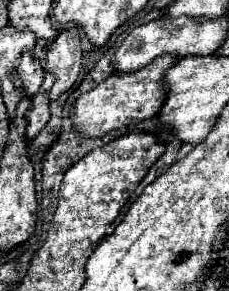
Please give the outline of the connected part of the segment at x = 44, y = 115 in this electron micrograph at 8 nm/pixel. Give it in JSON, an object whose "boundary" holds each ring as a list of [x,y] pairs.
{"boundary":[[[47,73],[45,77],[47,79],[43,81],[41,91],[33,97],[31,109],[25,113],[25,119],[27,119],[27,137],[29,139],[33,139],[41,131],[41,127],[49,121],[49,97],[47,97],[47,93],[49,93],[49,89],[53,85],[53,75]]]}

